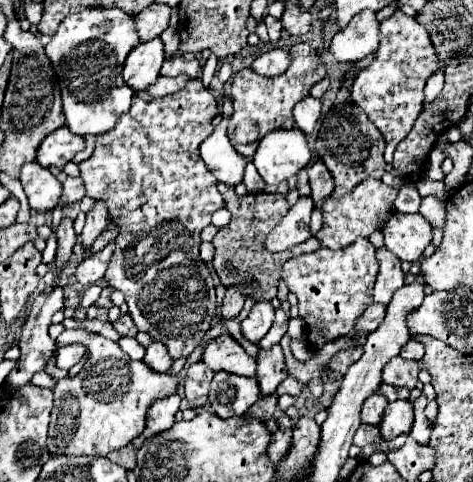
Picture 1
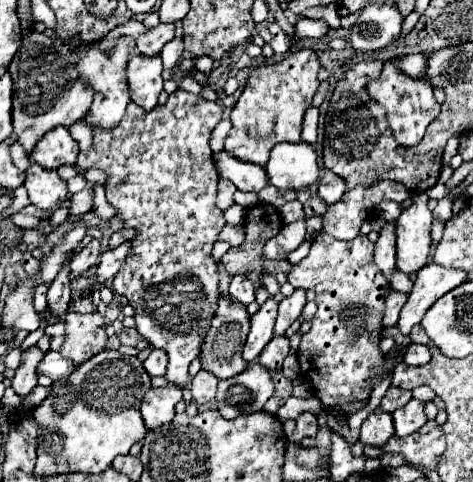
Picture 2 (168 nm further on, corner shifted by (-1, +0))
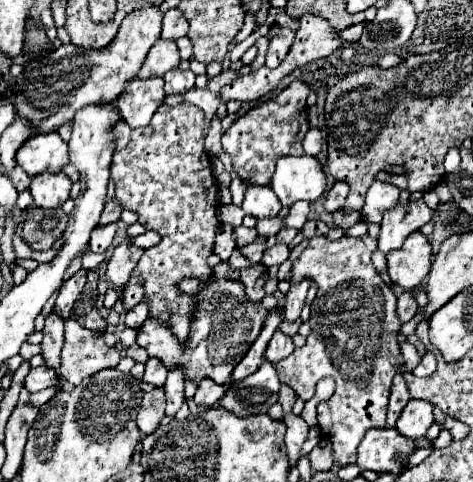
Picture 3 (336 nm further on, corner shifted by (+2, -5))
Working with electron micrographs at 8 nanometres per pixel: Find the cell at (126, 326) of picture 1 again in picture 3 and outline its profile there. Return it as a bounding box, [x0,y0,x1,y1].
[125,343,149,363]

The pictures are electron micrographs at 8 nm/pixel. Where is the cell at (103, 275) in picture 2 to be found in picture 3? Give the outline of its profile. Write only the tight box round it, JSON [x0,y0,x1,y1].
[105,237,143,287]

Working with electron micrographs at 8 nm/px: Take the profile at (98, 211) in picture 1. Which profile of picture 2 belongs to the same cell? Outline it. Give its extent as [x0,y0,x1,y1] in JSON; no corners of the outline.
[70,240,100,278]

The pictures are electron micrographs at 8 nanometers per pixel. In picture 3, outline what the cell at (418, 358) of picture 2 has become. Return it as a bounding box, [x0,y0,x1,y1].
[413,353,437,377]

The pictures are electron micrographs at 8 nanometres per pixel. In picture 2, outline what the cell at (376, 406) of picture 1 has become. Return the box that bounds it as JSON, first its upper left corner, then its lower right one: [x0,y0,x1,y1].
[360,410,394,446]

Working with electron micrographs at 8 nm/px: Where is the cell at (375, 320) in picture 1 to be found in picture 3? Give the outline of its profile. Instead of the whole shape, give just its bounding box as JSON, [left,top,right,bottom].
[397,291,419,323]

